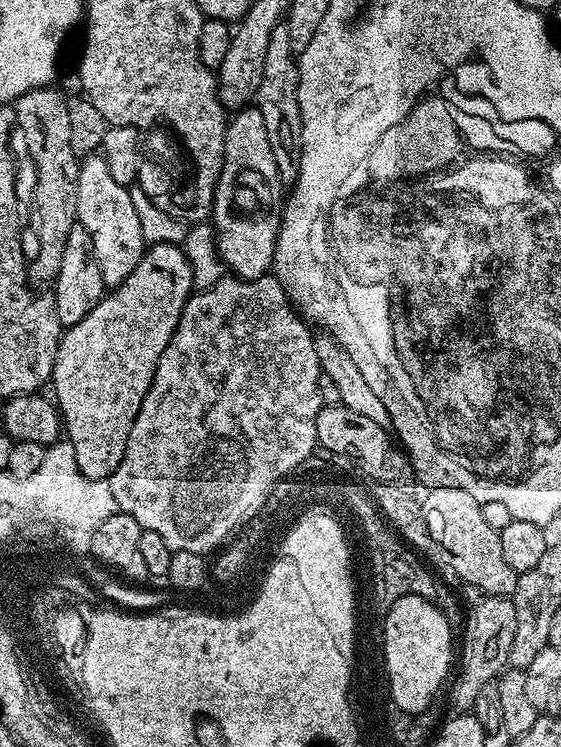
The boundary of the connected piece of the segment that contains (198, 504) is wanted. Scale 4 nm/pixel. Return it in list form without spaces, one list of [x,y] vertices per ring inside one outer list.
[[[228,274],[212,288],[193,291],[182,310],[182,318],[178,322],[176,332],[170,338],[158,362],[150,390],[138,410],[138,418],[134,418],[134,426],[130,426],[126,454],[122,454],[118,470],[114,470],[110,477],[110,485],[119,511],[130,514],[130,518],[134,518],[134,522],[138,522],[141,529],[154,530],[154,534],[159,534],[166,541],[166,546],[170,546],[172,553],[190,550],[201,554],[214,551],[247,516],[258,511],[267,502],[268,495],[277,491],[278,486],[272,483],[272,480],[280,484],[285,476],[290,475],[318,448],[316,419],[322,407],[318,394],[318,378],[321,371],[318,354],[314,354],[314,332],[311,330],[313,331],[288,299],[288,293],[279,280],[272,274],[260,276],[256,280],[242,280]]]

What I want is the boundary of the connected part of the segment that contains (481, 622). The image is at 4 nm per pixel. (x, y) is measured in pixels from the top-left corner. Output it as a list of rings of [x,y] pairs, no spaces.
[[[468,588],[466,594],[468,594],[468,600],[466,598],[466,615],[462,635],[464,645],[461,648],[459,645],[458,648],[457,680],[450,688],[452,690],[452,704],[456,707],[453,709],[460,714],[471,713],[475,709],[478,694],[482,694],[482,686],[493,683],[500,673],[509,667],[508,655],[510,654],[510,646],[514,646],[514,626],[516,625],[516,607],[512,605],[509,597],[488,596],[479,588]]]

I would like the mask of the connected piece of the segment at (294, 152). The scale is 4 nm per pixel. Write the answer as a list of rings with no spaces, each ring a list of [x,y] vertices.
[[[284,23],[274,26],[270,43],[266,46],[266,59],[262,65],[262,82],[258,82],[258,94],[254,106],[262,114],[274,163],[278,165],[281,185],[291,186],[298,178],[300,151],[302,150],[302,106],[298,106],[298,78],[300,65],[297,53],[290,46],[290,34]]]

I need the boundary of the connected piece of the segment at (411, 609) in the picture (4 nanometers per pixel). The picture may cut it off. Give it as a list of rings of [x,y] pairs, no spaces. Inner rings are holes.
[[[403,596],[394,601],[392,605],[386,608],[384,612],[384,665],[382,665],[383,671],[387,673],[387,684],[389,688],[389,694],[392,695],[394,702],[405,712],[411,713],[421,713],[427,712],[428,709],[433,707],[432,699],[440,692],[440,687],[445,687],[447,674],[454,664],[454,644],[452,648],[452,643],[454,643],[454,637],[451,634],[450,623],[443,616],[442,610],[439,606],[433,603],[431,599],[426,597],[416,597],[416,596]]]

